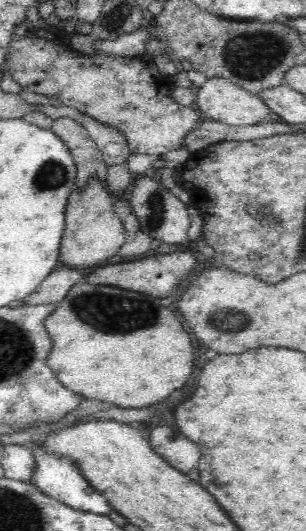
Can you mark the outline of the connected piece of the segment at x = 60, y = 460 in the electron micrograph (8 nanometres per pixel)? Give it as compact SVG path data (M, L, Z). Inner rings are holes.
M33 439L27 447L31 447L32 459L34 459L34 468L30 475L30 483L40 489L45 495L58 500L60 503L71 507L78 511L85 511L87 514L93 513L111 513L111 505L109 501L95 491L89 481L85 479L85 474L81 470L81 466L67 454L59 454L59 452L49 452L46 443L42 443L39 439Z

